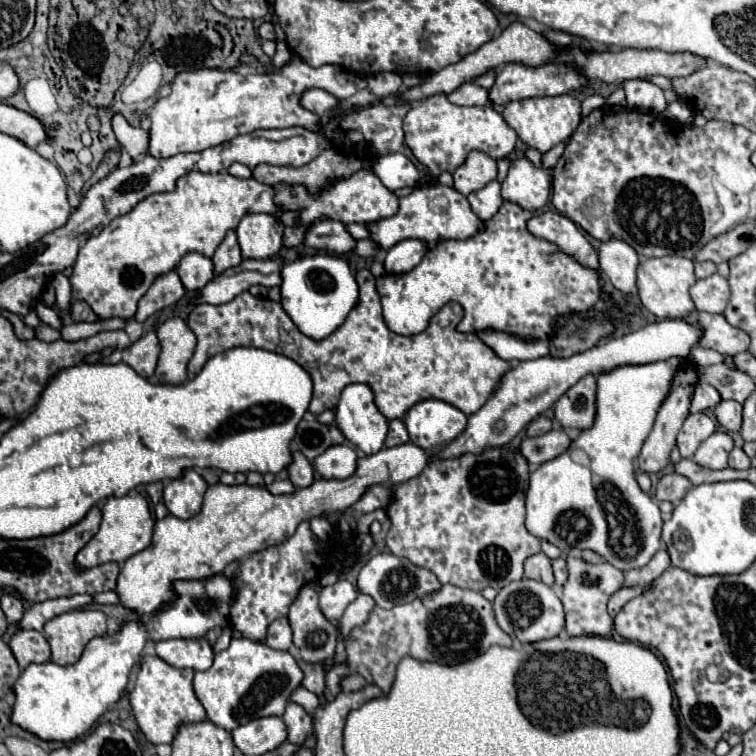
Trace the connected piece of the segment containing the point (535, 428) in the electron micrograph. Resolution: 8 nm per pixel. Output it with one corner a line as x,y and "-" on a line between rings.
536,417
536,419
528,425
526,435
528,435
528,437
536,437
536,435
542,435
542,433
546,433
546,431
550,431
550,429
552,429
552,421
550,421
548,417

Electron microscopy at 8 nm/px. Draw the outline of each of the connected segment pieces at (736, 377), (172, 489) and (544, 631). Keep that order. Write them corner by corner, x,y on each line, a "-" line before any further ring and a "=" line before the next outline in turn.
726,363
696,367
696,371
698,379
710,383
720,393
722,399
734,399
738,403
744,403
748,395
754,391
754,379
742,371
728,367
=
184,469
182,477
164,487
164,505
174,517
190,519
200,513
206,489
206,481
194,469
=
520,579
508,583
498,597
494,599
494,613
498,625
512,637
516,637
520,643
536,643
542,639
556,637
564,627
564,609
552,587
532,581
532,579

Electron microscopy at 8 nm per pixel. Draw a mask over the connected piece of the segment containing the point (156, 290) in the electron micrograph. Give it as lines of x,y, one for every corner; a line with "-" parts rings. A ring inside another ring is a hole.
170,271
168,275
158,277
152,287
148,289
148,293
140,299
136,315
130,321
146,321
152,313
170,307
174,303
178,303
184,297
184,287
180,283
180,277
176,275
176,271

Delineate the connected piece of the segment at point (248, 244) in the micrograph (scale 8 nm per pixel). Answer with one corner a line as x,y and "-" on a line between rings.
250,213
236,227
242,259
270,259
282,247
284,225
266,213

